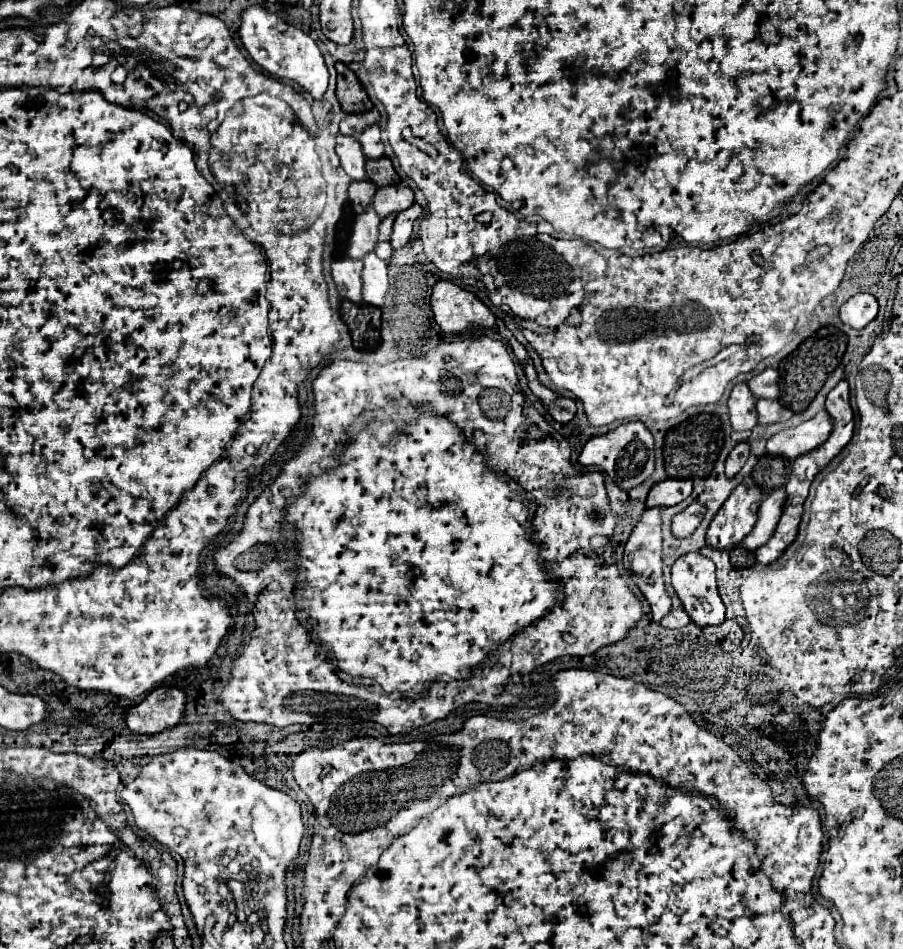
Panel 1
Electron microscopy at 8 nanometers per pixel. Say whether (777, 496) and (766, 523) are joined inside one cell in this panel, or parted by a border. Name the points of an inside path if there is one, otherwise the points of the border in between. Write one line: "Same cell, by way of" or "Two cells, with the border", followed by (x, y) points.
Same cell, by way of (771, 510)

